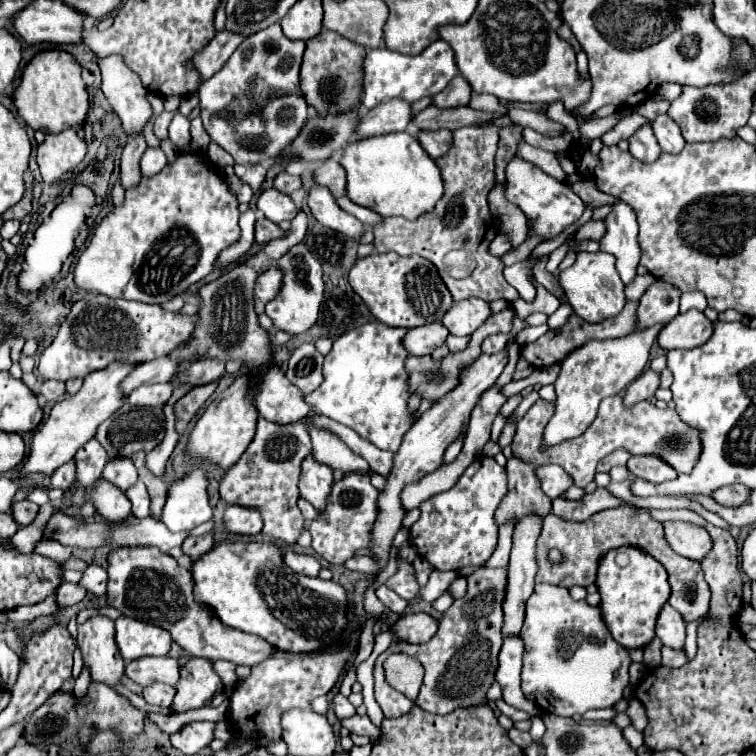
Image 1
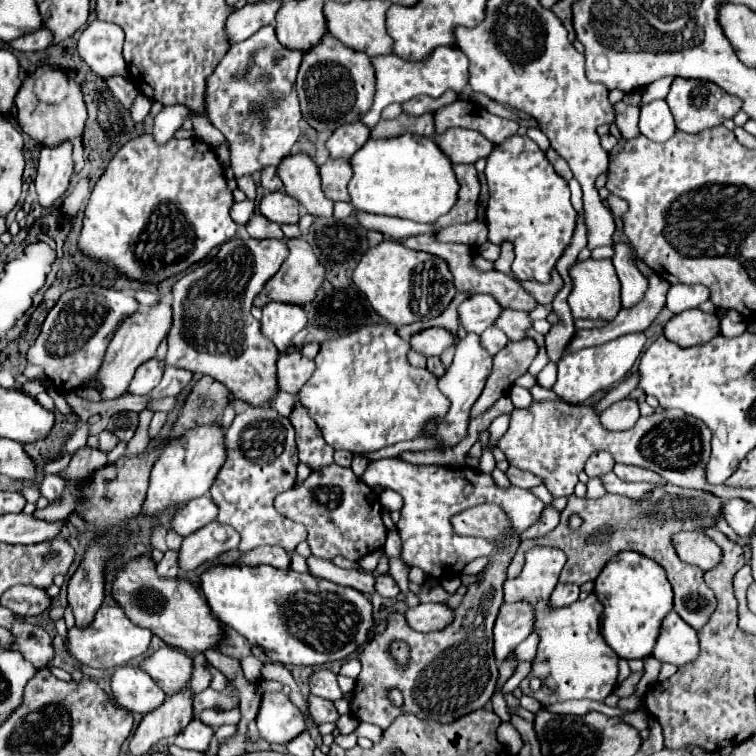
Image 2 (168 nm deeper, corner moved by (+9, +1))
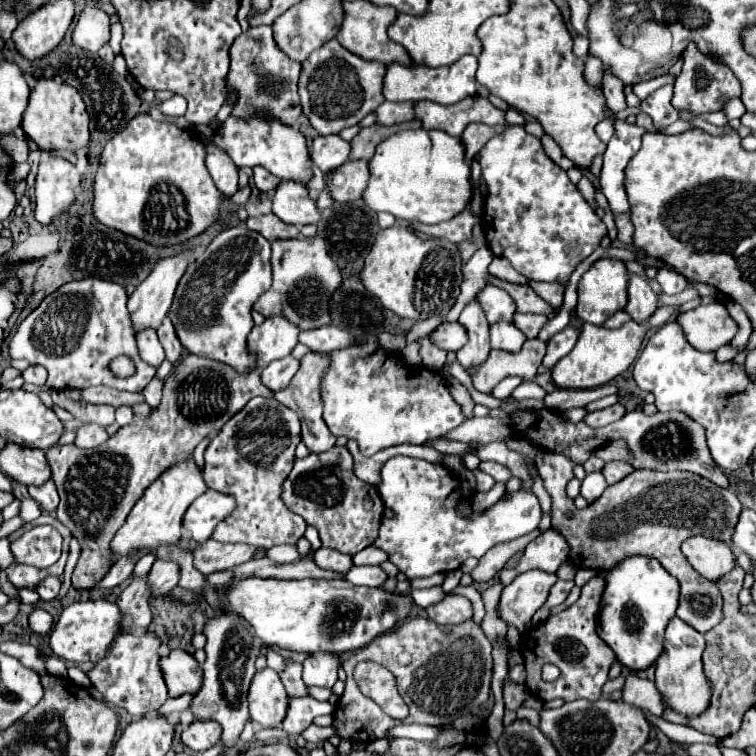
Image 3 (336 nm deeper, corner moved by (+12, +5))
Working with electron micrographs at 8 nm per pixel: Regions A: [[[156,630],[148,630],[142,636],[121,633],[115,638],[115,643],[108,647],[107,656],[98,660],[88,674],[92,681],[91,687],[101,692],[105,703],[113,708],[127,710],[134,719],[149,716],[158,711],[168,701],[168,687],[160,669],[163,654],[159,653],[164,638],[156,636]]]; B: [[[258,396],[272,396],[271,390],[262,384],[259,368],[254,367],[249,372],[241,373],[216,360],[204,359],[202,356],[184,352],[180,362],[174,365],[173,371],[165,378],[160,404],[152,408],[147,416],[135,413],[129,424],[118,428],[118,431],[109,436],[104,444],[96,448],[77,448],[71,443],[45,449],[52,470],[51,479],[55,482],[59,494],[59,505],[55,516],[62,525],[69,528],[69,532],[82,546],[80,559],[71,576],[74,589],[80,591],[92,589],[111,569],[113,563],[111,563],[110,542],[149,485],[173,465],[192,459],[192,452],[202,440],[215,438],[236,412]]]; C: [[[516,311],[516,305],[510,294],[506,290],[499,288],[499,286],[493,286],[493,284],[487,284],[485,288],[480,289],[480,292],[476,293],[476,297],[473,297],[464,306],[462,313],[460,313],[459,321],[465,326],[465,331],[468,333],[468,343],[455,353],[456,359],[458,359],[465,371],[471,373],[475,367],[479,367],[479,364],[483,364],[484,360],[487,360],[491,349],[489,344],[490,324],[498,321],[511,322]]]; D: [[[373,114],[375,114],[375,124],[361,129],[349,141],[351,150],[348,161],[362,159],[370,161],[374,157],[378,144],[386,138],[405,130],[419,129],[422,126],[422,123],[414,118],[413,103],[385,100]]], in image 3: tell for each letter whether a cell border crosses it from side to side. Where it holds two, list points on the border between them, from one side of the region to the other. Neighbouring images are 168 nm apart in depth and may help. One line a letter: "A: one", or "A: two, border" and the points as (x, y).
A: one
B: one
C: two, border (476, 297), (483, 311), (489, 324)
D: two, border (414, 118), (392, 124), (375, 123)

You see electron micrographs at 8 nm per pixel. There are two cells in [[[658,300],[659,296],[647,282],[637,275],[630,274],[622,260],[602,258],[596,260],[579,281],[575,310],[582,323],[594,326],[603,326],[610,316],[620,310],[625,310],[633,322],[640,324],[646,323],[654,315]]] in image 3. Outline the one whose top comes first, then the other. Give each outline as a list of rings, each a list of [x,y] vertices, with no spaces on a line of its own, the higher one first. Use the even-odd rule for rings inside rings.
[[[615,258],[596,260],[590,266],[590,269],[583,274],[578,284],[575,310],[582,323],[603,326],[606,320],[610,319],[610,316],[614,315],[614,313],[625,310],[625,307],[628,305],[630,275],[632,274],[630,274],[622,260],[615,260]]]
[[[630,275],[628,285],[628,305],[625,311],[633,322],[646,323],[657,310],[657,296],[645,280],[637,275]]]

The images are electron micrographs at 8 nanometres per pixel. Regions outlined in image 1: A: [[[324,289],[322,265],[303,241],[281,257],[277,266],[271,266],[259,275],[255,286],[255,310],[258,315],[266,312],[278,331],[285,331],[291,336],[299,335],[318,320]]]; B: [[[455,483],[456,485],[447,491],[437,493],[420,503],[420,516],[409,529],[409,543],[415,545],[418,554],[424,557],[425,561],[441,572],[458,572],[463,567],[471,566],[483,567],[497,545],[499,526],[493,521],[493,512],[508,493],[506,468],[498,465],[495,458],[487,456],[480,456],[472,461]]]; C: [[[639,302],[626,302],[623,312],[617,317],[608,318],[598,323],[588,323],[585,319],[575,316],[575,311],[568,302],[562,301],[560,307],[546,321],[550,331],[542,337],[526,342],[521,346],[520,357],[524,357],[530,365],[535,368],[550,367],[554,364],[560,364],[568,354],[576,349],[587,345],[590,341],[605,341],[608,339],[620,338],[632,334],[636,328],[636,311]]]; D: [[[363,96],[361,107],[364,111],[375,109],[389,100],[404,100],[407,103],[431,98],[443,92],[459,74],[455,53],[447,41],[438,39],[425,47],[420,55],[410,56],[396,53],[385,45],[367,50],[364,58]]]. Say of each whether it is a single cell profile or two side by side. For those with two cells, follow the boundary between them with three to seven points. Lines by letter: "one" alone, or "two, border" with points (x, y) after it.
A: two, border (277, 265), (282, 274), (282, 283), (277, 294), (264, 306), (265, 311)
B: one
C: two, border (574, 315), (561, 326), (550, 329)
D: one

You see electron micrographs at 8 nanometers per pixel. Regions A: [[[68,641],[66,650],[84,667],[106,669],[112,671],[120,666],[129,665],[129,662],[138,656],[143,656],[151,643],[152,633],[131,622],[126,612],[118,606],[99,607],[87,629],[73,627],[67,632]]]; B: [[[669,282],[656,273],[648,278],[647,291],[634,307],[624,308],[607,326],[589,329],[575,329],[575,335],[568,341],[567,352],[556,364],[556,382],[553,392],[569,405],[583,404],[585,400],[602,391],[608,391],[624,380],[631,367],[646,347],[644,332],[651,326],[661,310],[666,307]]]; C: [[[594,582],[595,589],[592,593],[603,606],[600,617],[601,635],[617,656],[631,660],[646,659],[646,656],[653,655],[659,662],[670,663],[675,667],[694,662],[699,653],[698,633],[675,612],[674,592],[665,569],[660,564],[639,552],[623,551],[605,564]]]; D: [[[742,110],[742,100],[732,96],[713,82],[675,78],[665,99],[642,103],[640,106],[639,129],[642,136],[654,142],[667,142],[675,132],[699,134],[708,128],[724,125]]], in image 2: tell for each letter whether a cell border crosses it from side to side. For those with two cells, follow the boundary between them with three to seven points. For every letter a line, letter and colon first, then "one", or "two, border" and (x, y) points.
A: one
B: two, border (643, 333), (635, 331), (621, 335), (606, 343), (567, 351)
C: two, border (673, 608), (661, 620), (658, 636), (651, 650), (652, 654)
D: two, border (665, 99), (664, 101), (673, 118), (674, 126), (678, 130)

